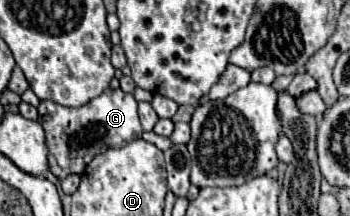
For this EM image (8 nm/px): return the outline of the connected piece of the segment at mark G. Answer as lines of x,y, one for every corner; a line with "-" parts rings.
104,89
102,95
94,97
92,101
88,101
82,107
64,107
52,101
40,101
38,105
38,123
44,127
46,131
46,147
48,147
48,165
50,171
62,181
68,175
82,175
86,169
86,163
90,163
96,155
104,153
106,149
112,147
122,147
134,139
142,137
142,125
140,125
140,117
138,117
138,103
134,99
132,93
124,93
122,89

